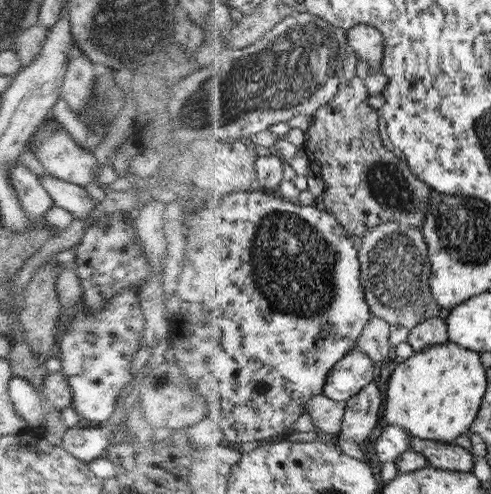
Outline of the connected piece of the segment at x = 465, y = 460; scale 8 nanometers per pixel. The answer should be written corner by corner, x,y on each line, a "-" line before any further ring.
417,436
411,438
411,449
421,452
432,466
452,471
470,471
472,453
456,443
426,440

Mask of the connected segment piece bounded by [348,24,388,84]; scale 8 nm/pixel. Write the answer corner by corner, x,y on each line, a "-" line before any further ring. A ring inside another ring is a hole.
358,25
348,30
350,44
357,52
359,61
369,62
371,75
366,84
370,84
372,78
378,78
376,74
383,73
383,63
385,60
385,50
387,49
387,39
385,33
375,25

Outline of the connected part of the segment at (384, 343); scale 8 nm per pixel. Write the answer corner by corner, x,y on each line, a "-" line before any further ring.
374,316
369,326
365,328
357,348
364,351
375,362
388,358
394,352
392,347
394,328
396,327
390,321

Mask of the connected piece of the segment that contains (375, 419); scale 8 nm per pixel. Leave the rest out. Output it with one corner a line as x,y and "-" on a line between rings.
374,381
346,403
345,423
338,435
356,443
370,440
372,432
380,422
380,410
384,408
380,386

